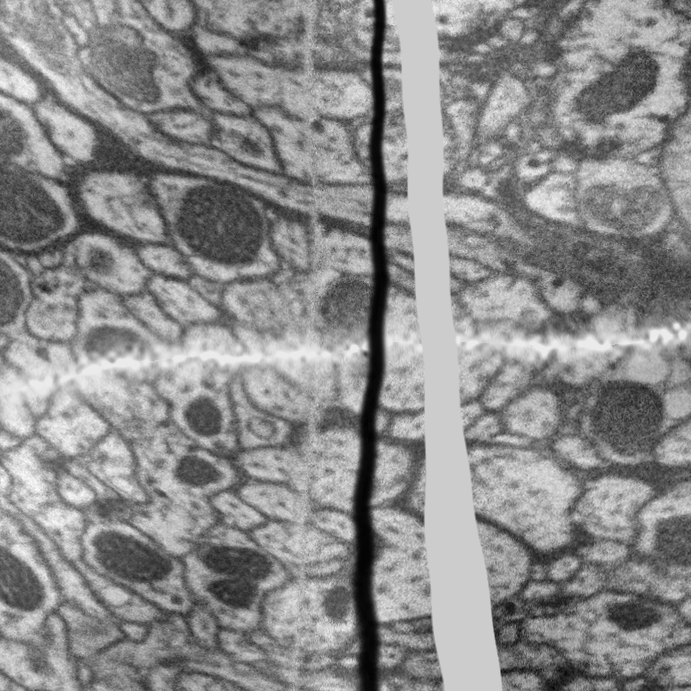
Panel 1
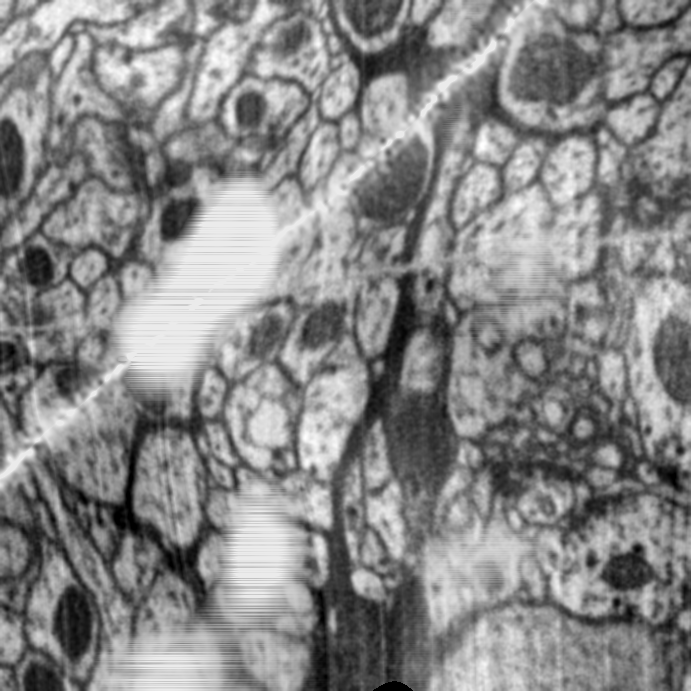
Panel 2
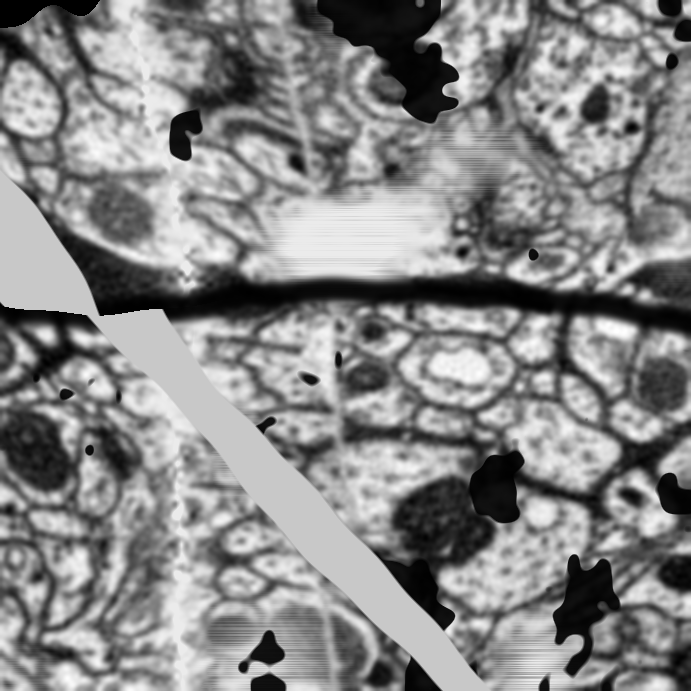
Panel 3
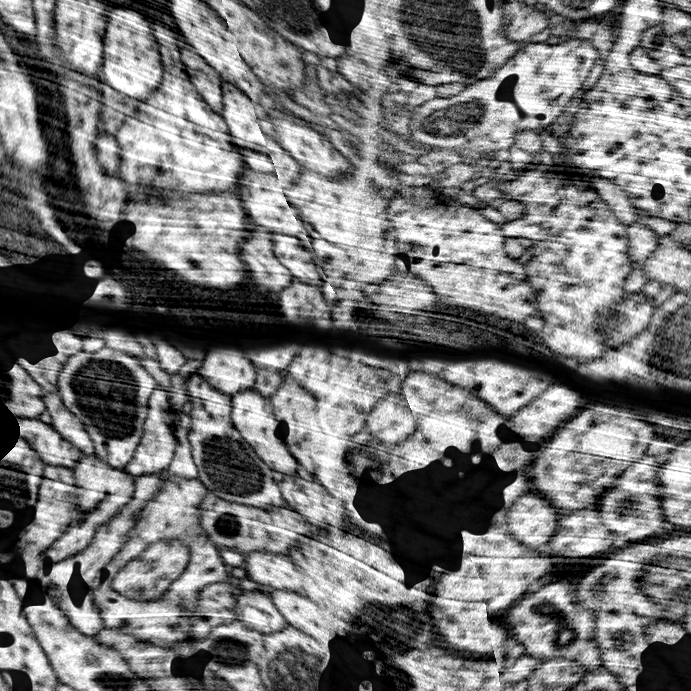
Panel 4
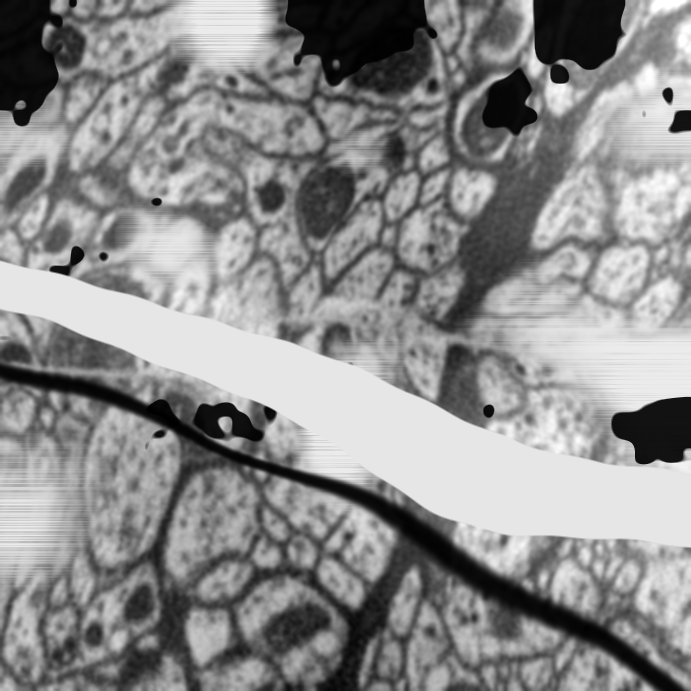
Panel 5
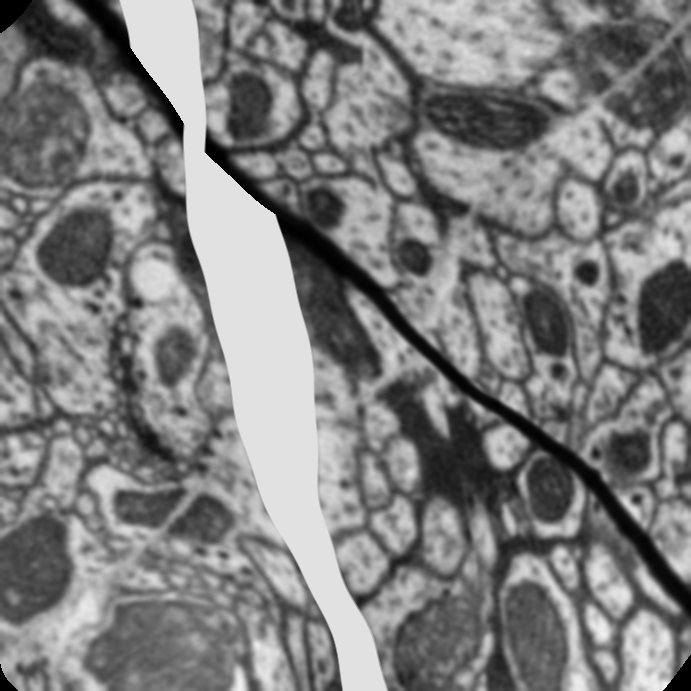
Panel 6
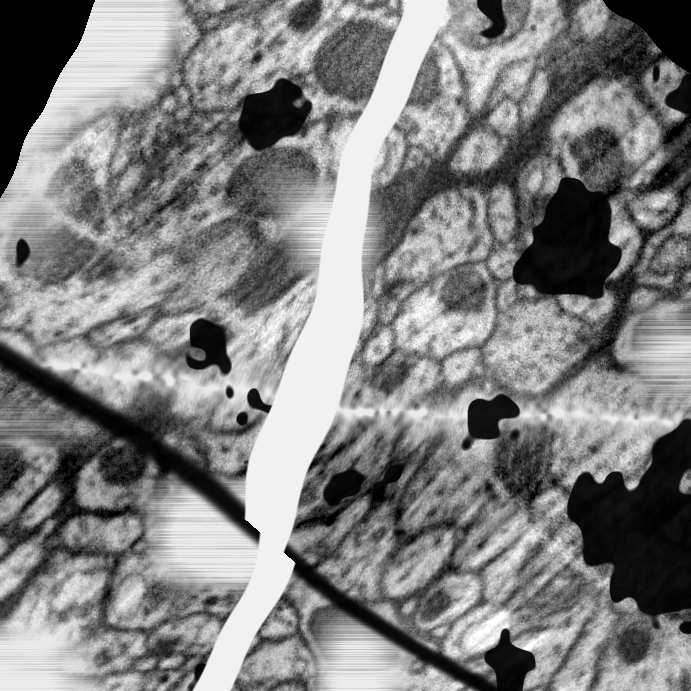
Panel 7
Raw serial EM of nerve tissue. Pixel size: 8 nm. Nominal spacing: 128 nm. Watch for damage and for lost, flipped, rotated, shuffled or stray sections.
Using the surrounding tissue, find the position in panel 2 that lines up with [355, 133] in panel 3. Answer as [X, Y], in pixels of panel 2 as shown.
[621, 292]

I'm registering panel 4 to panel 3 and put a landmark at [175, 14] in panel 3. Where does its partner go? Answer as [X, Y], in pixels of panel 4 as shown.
[271, 17]

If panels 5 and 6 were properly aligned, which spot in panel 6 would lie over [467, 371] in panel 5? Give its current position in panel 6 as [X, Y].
[350, 351]

